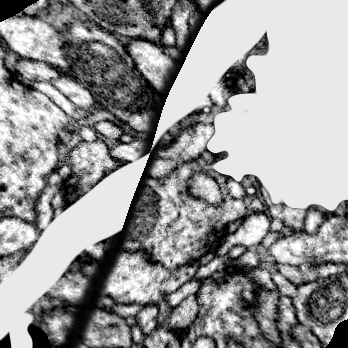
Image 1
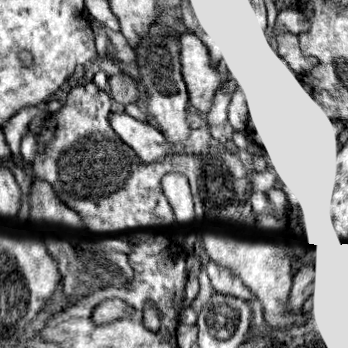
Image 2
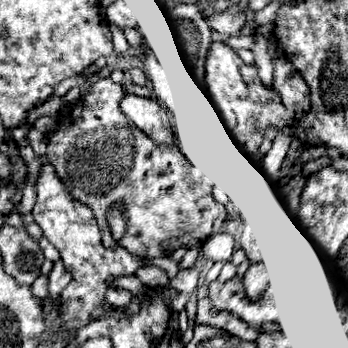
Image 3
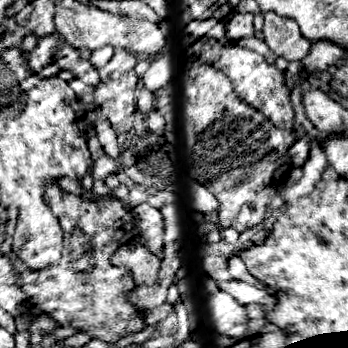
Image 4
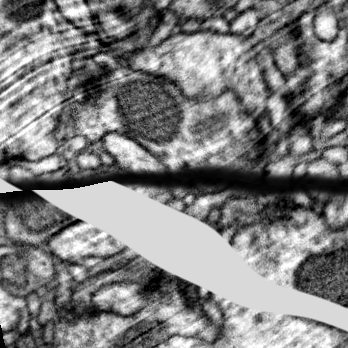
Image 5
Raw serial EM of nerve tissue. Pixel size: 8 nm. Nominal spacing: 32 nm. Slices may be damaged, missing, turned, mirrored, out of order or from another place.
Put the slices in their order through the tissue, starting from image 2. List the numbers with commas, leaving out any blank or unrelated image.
2, 4, 1, 5, 3

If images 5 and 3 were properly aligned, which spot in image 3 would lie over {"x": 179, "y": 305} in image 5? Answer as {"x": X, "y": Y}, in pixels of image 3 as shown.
{"x": 319, "y": 138}

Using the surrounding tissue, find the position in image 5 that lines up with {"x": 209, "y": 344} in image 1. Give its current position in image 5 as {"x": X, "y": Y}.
{"x": 330, "y": 35}

